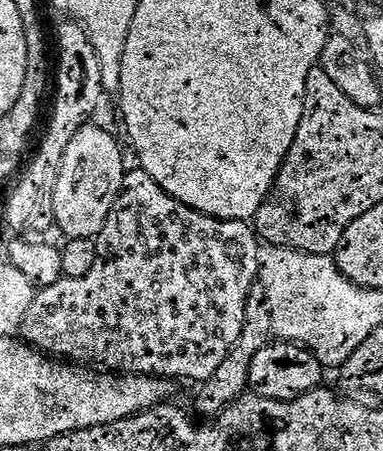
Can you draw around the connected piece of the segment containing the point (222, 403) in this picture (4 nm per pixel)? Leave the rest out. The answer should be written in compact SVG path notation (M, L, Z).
M258 281L247 297L247 313L245 314L243 333L239 333L239 341L235 341L233 352L229 354L227 361L223 361L223 365L219 365L219 369L215 369L215 373L211 373L209 379L196 388L198 411L196 414L198 416L216 417L249 391L251 361L255 361L255 353L259 353L259 349L266 347L273 338L271 305L267 301L267 293L263 289L263 285Z

